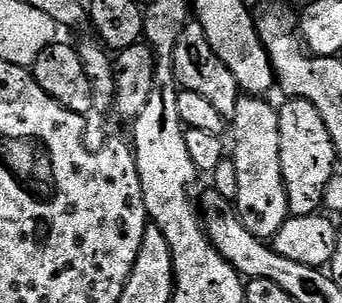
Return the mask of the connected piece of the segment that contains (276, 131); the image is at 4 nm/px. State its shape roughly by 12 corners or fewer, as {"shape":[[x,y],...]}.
{"shape":[[240,97],[228,120],[236,210],[273,240],[291,216],[278,107]]}

